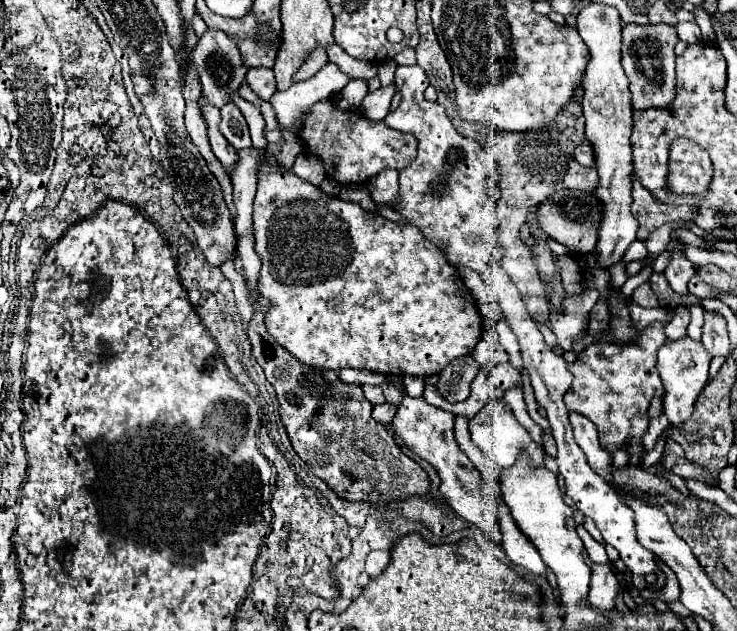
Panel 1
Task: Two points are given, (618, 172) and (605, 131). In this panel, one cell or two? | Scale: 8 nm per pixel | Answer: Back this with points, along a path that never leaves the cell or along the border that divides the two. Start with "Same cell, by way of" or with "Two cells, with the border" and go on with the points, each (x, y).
Same cell, by way of (620, 170)

